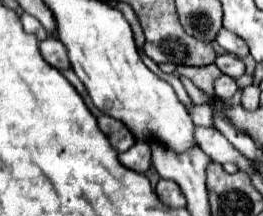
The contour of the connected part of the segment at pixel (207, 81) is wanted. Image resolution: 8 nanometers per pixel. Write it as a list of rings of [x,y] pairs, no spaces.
[[[215,64],[201,66],[201,68],[195,68],[195,66],[179,66],[177,68],[177,74],[189,78],[199,90],[203,90],[207,94],[213,94],[213,82],[215,82],[217,76],[221,76],[221,70]]]

